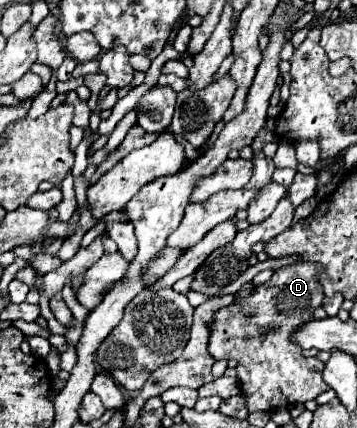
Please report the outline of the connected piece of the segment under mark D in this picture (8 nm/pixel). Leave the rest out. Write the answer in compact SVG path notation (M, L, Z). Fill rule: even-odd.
M301 261L275 271L267 283L253 287L247 297L219 309L209 323L209 353L213 359L237 361L241 393L247 399L249 411L291 407L295 403L317 399L329 389L321 379L323 363L317 357L305 357L299 345L291 341L293 333L303 323L311 321L313 311L323 303L325 295L319 275L321 265L313 261ZM261 327L269 327L269 331L263 335Z

